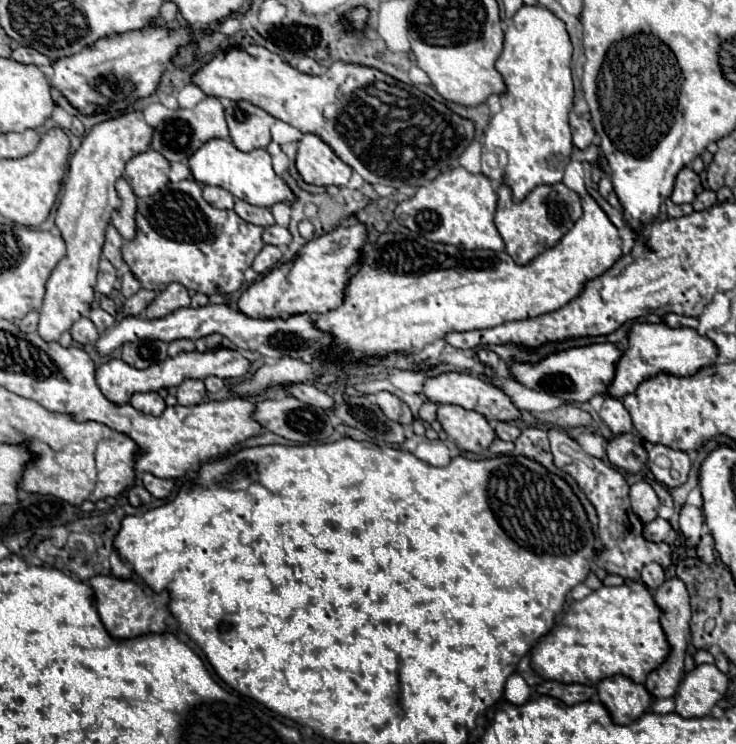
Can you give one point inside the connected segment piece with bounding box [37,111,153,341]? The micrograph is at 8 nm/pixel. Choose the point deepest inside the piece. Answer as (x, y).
(89, 196)

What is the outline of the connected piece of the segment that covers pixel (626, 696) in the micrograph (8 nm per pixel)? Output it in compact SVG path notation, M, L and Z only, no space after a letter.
M621 675L599 681L595 685L595 691L599 701L607 707L615 725L633 723L653 703L651 695L643 685L637 685Z

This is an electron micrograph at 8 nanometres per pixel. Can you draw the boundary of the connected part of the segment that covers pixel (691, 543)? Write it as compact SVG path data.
M685 503L679 513L679 527L687 547L697 547L701 537L701 527L703 527L703 511L699 507Z

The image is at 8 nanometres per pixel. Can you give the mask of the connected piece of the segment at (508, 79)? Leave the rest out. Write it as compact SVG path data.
M523 5L513 15L513 25L505 31L503 53L499 55L495 67L503 75L507 93L501 95L501 111L493 115L489 129L483 137L483 167L491 181L499 181L511 187L513 199L521 201L537 185L555 185L563 179L565 165L571 157L571 129L569 129L569 111L573 107L573 79L571 79L571 53L573 45L565 23L547 7Z

